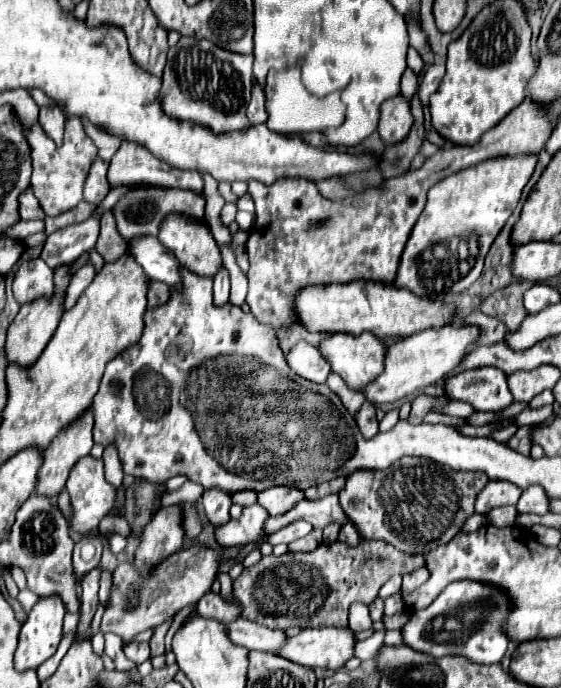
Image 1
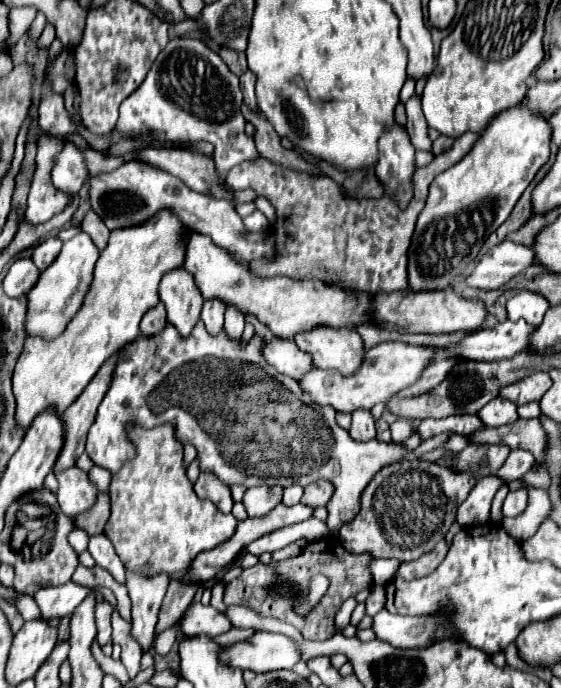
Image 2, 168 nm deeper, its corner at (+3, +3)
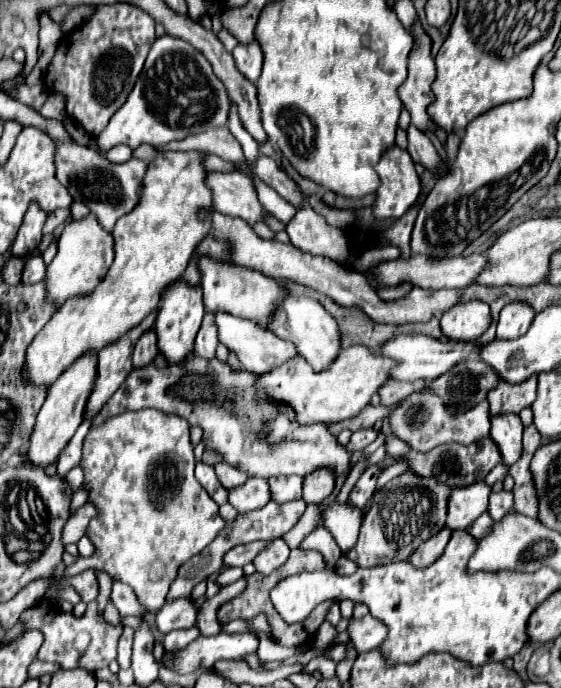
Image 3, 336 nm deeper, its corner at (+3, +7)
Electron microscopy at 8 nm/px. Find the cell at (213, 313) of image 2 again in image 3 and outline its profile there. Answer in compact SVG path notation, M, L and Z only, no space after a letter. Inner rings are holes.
M206 314L202 328L196 336L194 352L204 360L212 360L216 356L216 346L218 346L218 336L216 336L216 326L214 326L214 314Z

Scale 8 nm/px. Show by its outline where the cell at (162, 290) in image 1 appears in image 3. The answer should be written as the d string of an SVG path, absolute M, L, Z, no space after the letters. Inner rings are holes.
M150 330L150 332L146 332L146 334L138 340L138 344L136 344L136 348L134 348L134 356L132 356L132 366L134 366L134 368L144 368L144 366L148 366L148 364L156 358L156 354L158 354L156 334Z

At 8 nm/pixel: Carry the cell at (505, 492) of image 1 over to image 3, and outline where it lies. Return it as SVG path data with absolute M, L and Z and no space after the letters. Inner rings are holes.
M476 482L472 486L454 488L448 496L448 518L446 528L462 530L472 524L482 512L488 508L490 486L484 482Z

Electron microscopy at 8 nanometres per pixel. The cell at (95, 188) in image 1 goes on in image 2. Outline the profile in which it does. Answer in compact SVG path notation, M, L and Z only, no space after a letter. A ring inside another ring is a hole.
M66 142L62 154L56 158L56 164L52 168L54 186L58 190L76 194L84 186L88 176L90 172L88 172L82 150L74 142Z

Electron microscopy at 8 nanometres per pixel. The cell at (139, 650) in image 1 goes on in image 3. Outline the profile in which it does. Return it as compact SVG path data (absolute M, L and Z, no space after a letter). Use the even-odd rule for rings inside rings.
M124 626L120 642L118 642L118 664L120 668L130 668L130 654L132 654L132 638L134 638L134 630Z

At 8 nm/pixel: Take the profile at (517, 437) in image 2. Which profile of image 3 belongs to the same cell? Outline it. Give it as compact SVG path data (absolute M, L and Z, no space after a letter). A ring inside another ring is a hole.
M428 382L426 386L422 386L420 390L412 392L408 398L404 398L388 416L390 422L390 430L396 438L404 440L412 450L416 452L428 452L434 446L440 444L450 444L450 442L458 442L468 446L470 442L476 442L484 436L488 436L490 432L489 403L487 400L476 404L470 412L464 414L448 414L444 402L440 402L440 398L436 398L436 394L432 394L432 390L428 390Z

